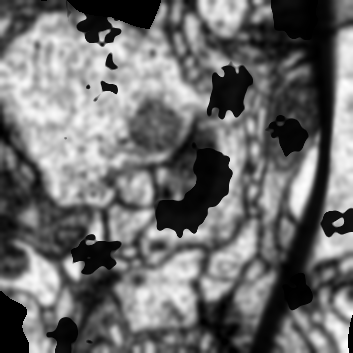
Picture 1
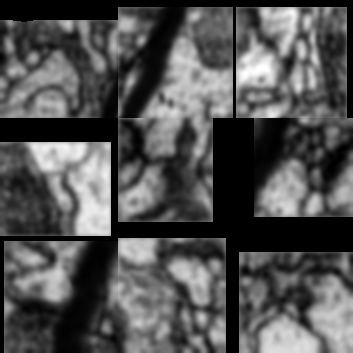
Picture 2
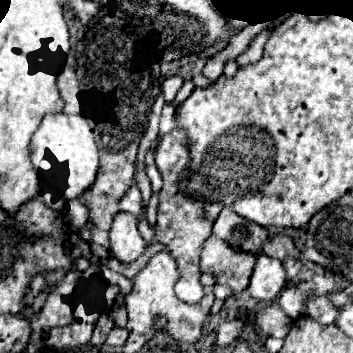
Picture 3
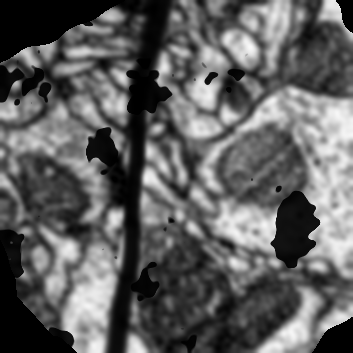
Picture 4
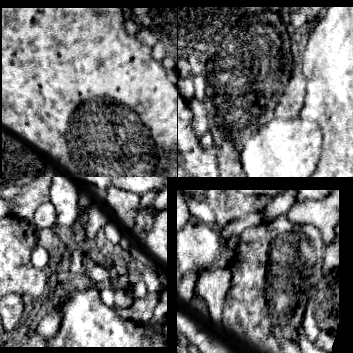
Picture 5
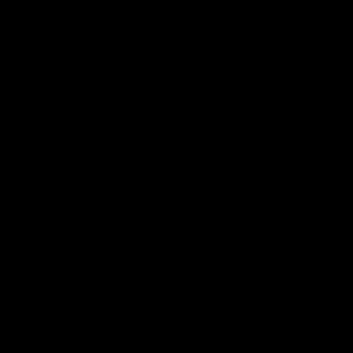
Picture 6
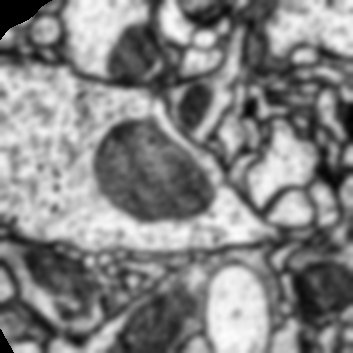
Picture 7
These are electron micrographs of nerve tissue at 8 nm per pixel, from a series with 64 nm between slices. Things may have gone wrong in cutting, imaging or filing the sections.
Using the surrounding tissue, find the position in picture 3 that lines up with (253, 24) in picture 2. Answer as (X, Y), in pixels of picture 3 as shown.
(208, 160)

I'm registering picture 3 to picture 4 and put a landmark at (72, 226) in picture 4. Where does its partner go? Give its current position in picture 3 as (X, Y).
(9, 201)

